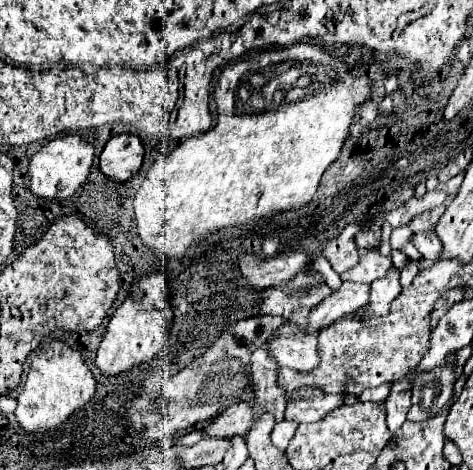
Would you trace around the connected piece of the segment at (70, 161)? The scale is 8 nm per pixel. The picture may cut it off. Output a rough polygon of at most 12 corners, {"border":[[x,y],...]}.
{"border":[[47,142],[29,162],[29,188],[65,200],[87,180],[93,146]]}

